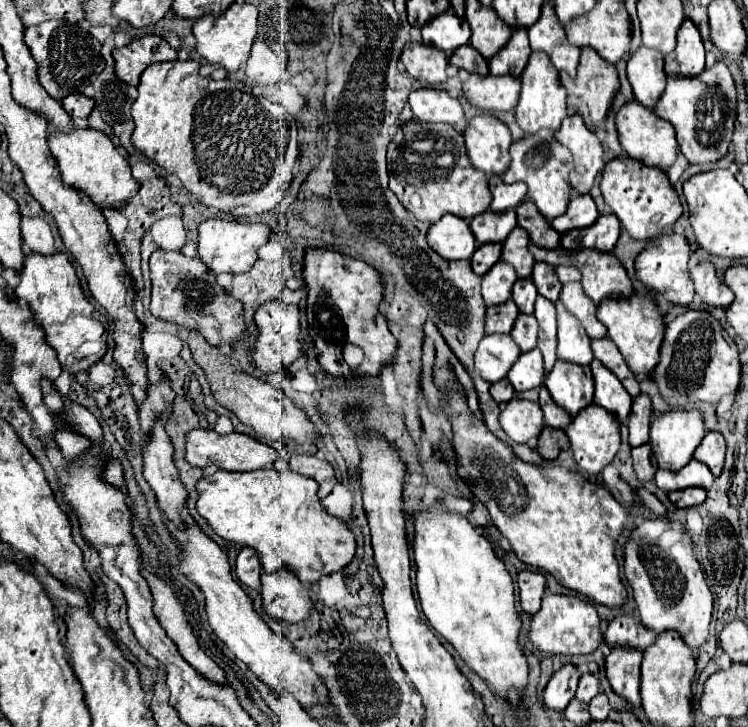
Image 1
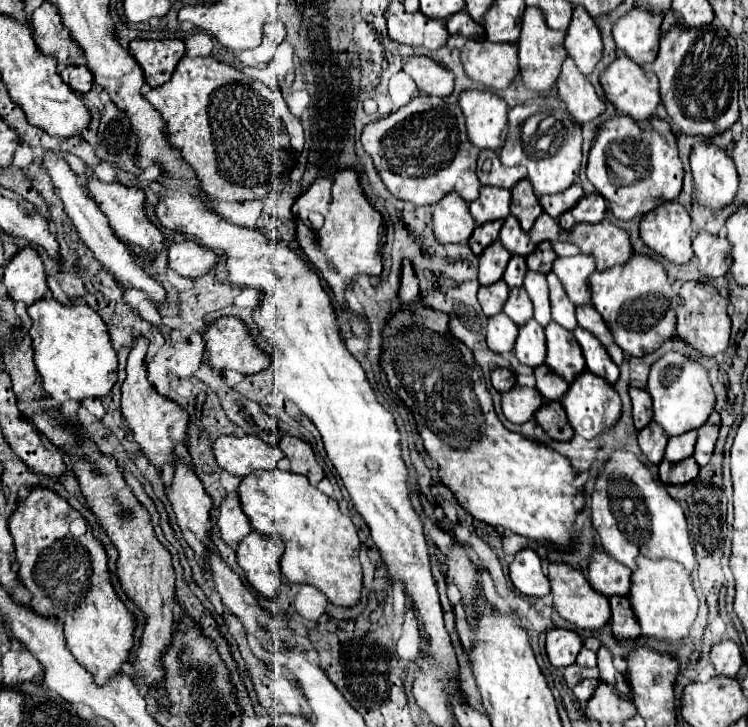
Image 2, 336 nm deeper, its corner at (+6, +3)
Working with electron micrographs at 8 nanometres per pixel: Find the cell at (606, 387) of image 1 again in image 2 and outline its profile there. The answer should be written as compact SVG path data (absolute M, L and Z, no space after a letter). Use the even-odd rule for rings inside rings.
M575 328L573 334L575 334L577 342L581 344L583 356L585 356L585 360L587 360L587 368L589 368L593 374L605 378L609 384L615 384L615 382L619 380L619 366L613 364L613 360L611 360L609 354L605 352L603 344L601 344L591 332L587 332L587 330L583 330L583 328Z

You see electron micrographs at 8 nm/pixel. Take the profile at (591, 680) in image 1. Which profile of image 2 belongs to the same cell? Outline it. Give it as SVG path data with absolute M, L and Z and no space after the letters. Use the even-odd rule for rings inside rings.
M583 648L583 650L579 652L579 656L577 656L577 664L583 666L583 668L595 668L595 666L597 666L597 656L595 656L595 652Z

